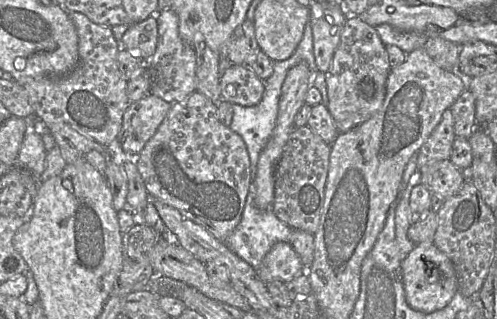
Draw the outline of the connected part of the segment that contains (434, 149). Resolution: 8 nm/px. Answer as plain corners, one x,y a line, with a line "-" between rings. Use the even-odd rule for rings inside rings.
446,109
441,121
417,153
417,170
436,161
449,160
455,139
454,118
451,109

